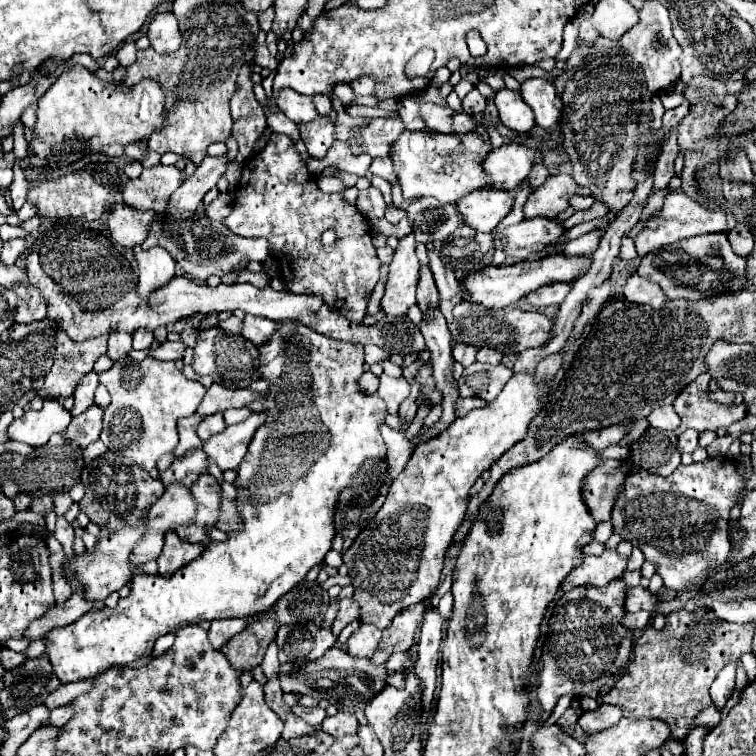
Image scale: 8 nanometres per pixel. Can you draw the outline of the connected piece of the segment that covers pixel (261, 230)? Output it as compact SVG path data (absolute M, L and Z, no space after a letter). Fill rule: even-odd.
M271 134L265 150L255 152L243 164L243 176L239 180L239 194L231 214L223 220L223 224L239 236L269 238L269 250L281 264L281 280L285 282L285 290L297 294L316 294L323 297L326 303L333 306L341 298L349 310L356 314L357 323L365 316L365 306L379 280L381 260L377 258L375 246L371 242L371 230L367 220L355 206L347 206L341 194L325 194L317 188L317 178L311 176L305 168L305 160L297 154L293 142L285 134ZM333 228L337 230L337 240L331 246L321 246L321 234Z

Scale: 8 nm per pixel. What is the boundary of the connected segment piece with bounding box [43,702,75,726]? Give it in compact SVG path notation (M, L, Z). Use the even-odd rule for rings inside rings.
M67 702L67 704L63 704L63 706L57 706L57 708L51 712L51 718L49 718L47 722L43 722L43 724L63 726L63 724L67 724L73 716L75 716L75 706L73 706L73 702Z

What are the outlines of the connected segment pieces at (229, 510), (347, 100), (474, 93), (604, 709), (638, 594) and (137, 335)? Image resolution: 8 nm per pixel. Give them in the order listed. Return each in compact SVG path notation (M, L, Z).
M223 498L223 502L221 502L221 516L219 516L215 526L219 530L225 530L225 532L241 532L243 520L239 518L237 504L235 504L233 498Z
M337 84L337 86L333 88L333 92L335 92L335 96L341 100L341 104L353 104L353 102L357 100L357 94L353 92L351 84Z
M473 88L473 90L463 98L463 110L465 110L469 116L483 112L483 110L485 110L485 104L487 104L487 100L479 94L477 88Z
M601 704L597 710L593 712L583 712L579 722L581 722L581 728L587 732L587 734L595 734L595 732L601 732L613 724L617 724L619 720L623 718L623 710L621 706L613 706L613 704Z
M635 586L635 588L629 588L629 590L627 590L625 610L627 610L627 612L637 612L637 610L655 612L661 602L663 602L661 596L651 594L651 592L649 592L647 588L643 588L643 586Z
M137 330L137 332L133 332L133 350L147 350L153 340L155 340L153 332Z

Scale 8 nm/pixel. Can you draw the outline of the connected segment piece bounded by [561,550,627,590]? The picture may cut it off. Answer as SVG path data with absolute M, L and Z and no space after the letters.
M605 550L601 556L585 556L583 564L575 566L563 580L563 590L571 590L581 584L605 586L613 578L621 578L627 570L627 558L619 556L617 550Z

